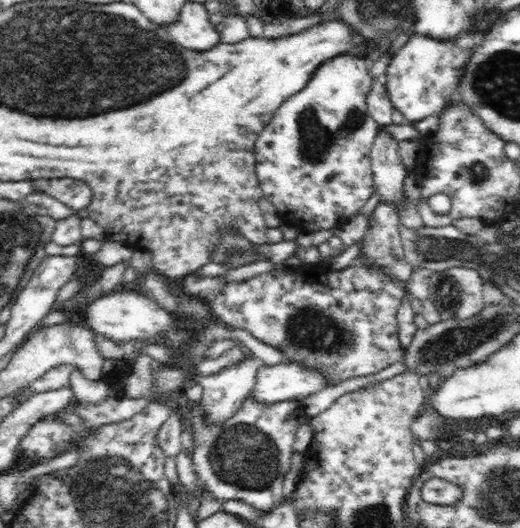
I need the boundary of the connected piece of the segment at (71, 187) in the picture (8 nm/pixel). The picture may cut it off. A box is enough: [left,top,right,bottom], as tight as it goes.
[32,178,93,212]

